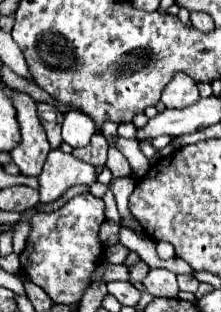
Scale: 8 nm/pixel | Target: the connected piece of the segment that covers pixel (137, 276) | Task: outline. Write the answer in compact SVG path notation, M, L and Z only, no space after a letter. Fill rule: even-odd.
M140 259L140 261L134 263L132 267L128 267L128 271L130 271L130 283L140 283L140 281L144 281L144 277L148 275L150 267L148 267L146 261Z

